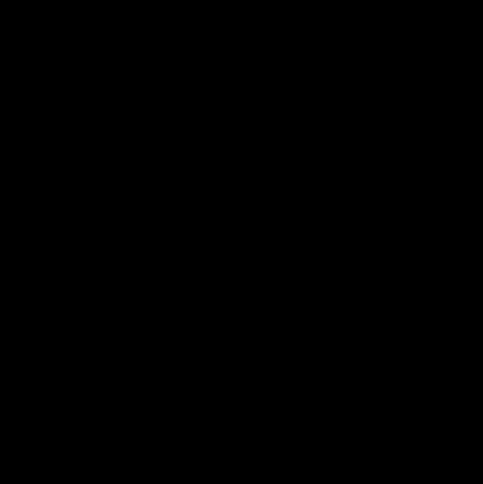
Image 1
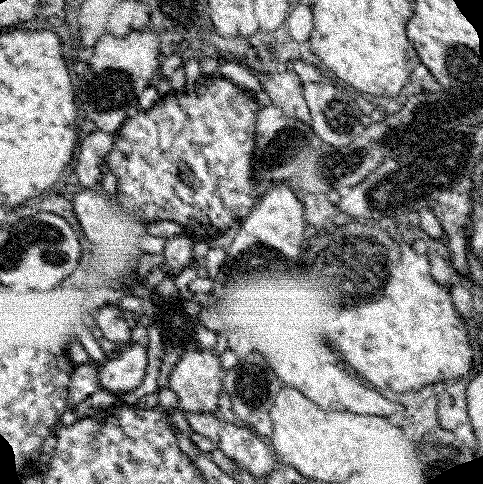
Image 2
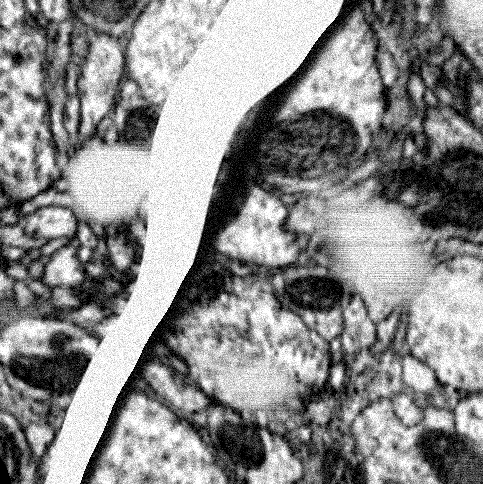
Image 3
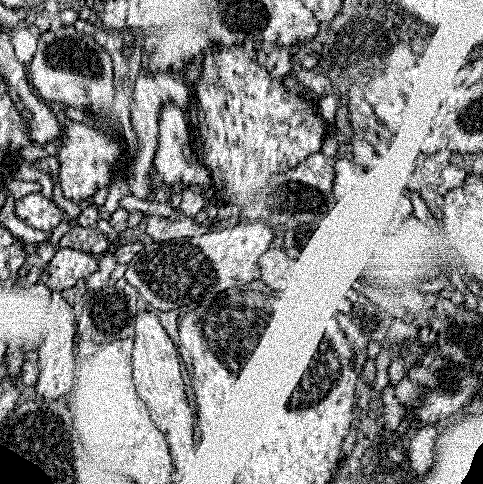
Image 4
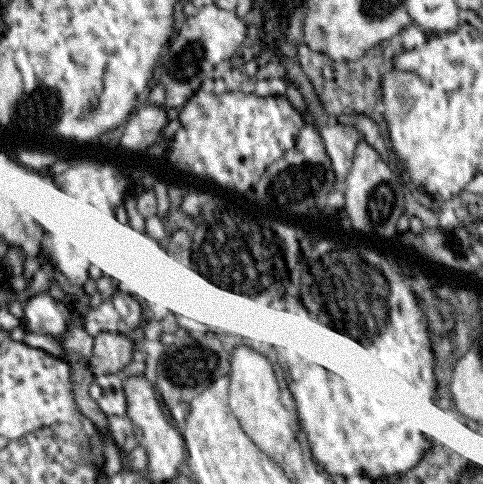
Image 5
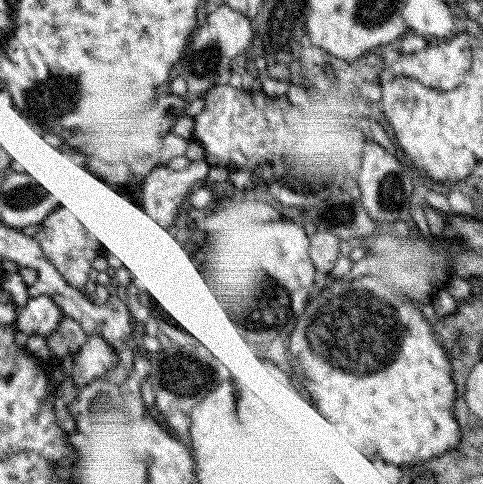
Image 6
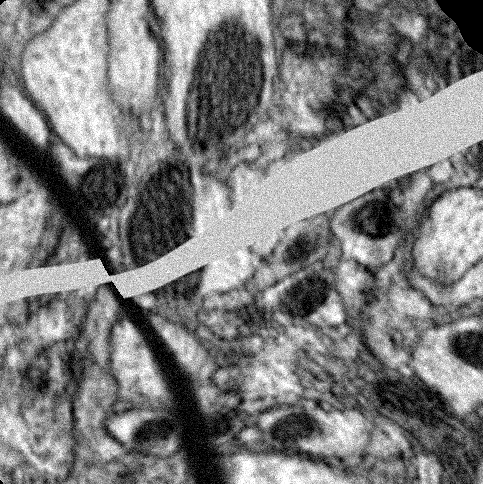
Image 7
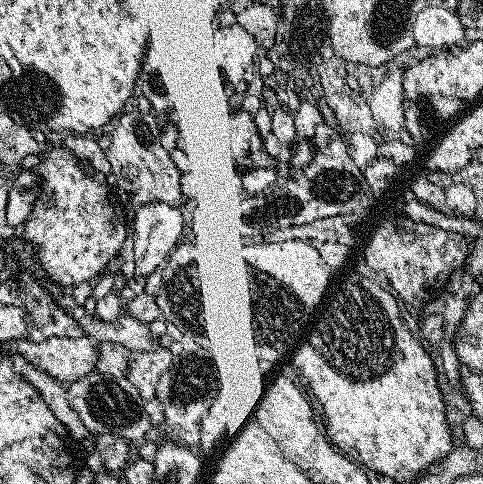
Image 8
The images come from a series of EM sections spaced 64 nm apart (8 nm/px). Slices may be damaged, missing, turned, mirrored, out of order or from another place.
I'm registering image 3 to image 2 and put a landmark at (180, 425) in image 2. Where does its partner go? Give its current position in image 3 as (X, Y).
(69, 142)

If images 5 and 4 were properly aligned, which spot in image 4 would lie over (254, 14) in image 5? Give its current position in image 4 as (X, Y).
(329, 31)

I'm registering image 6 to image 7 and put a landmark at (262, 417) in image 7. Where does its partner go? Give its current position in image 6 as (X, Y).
(195, 94)

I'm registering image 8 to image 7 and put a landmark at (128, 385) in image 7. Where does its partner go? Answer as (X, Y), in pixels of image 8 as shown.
(45, 235)

